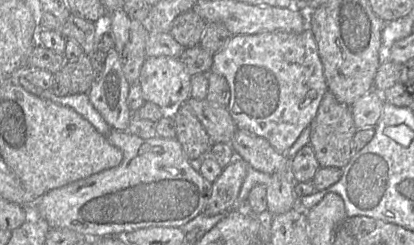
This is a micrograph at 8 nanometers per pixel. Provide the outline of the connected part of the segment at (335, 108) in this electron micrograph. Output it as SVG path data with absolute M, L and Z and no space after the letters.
M328 90L310 128L310 145L319 165L344 168L353 155L353 137L357 130L351 106L339 102Z

